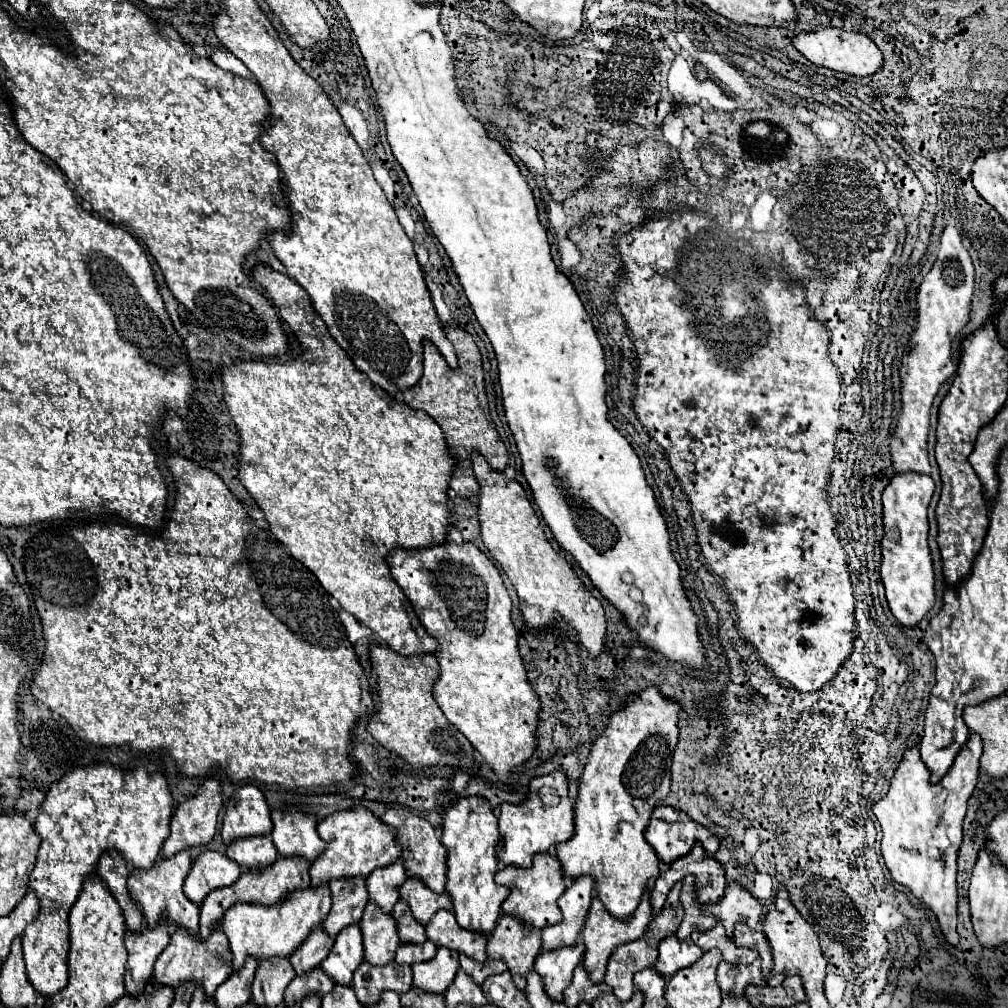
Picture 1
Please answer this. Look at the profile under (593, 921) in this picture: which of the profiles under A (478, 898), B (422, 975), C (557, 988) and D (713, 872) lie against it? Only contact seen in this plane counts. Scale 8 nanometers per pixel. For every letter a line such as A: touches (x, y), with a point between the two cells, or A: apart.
A: apart
B: apart
C: touches (584, 951)
D: touches (650, 902)

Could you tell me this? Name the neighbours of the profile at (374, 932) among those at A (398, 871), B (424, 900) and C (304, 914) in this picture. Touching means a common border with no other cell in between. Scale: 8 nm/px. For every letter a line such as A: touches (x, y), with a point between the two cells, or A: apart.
A: touches (378, 908)
B: apart
C: apart

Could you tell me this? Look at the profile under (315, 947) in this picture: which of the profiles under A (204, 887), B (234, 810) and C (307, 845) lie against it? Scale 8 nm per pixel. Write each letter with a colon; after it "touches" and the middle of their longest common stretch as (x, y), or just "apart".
A: apart
B: apart
C: apart

